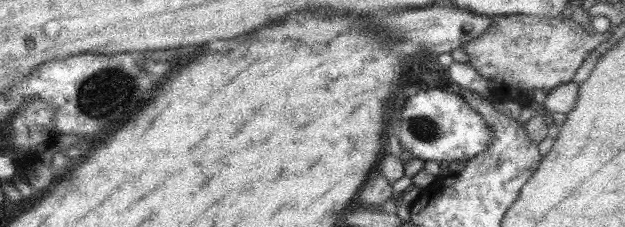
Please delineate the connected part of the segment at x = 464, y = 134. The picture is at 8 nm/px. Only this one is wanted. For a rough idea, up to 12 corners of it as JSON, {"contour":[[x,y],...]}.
{"contour":[[407,95],[397,137],[413,159],[485,152],[492,132],[461,95]]}

